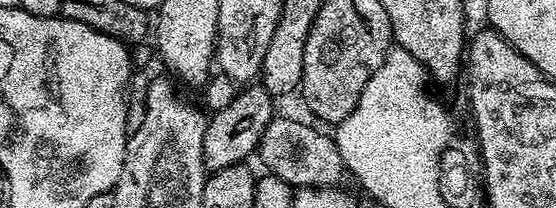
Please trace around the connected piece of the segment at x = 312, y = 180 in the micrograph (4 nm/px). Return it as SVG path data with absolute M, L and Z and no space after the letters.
M273 116L260 138L257 158L264 162L269 175L282 177L293 189L301 187L340 187L346 179L346 168L335 140L322 135L312 126L292 117Z

